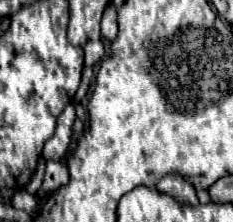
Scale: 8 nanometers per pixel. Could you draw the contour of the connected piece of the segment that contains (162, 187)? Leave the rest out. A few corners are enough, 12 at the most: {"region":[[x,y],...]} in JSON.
{"region":[[167,175],[157,191],[185,205],[197,205],[191,183],[183,177]]}

